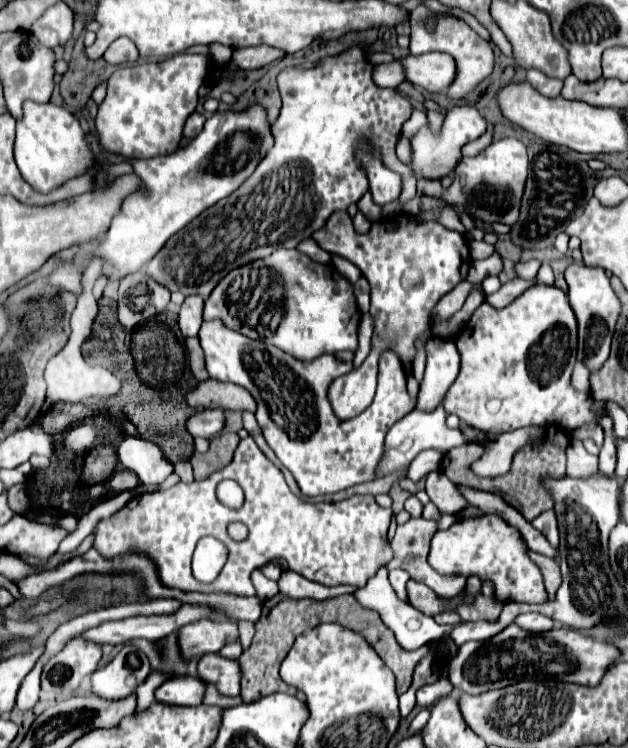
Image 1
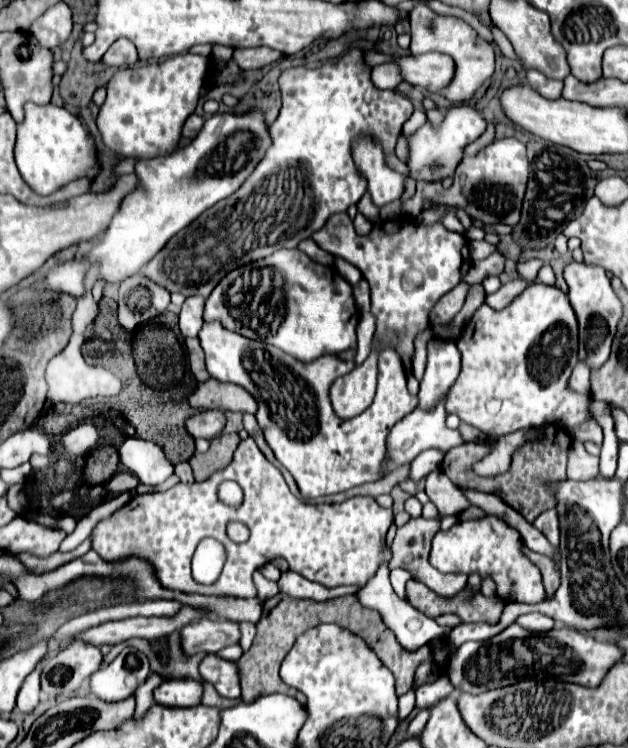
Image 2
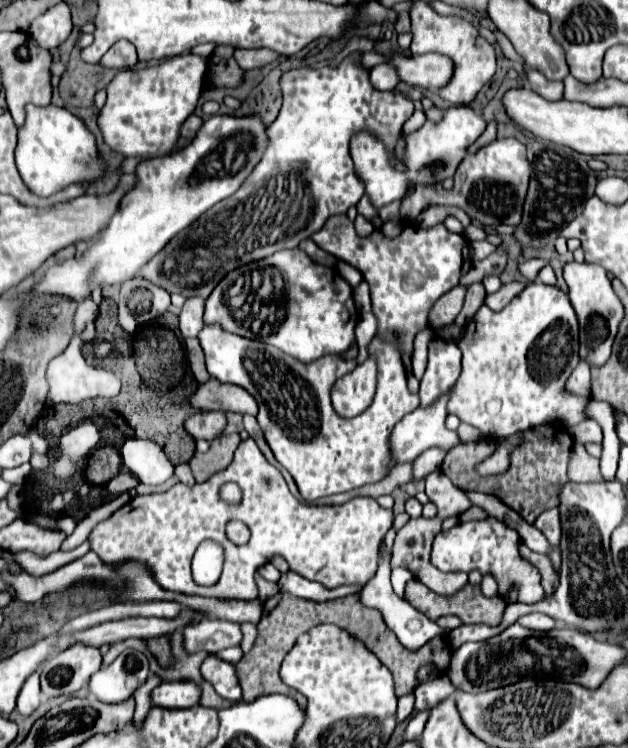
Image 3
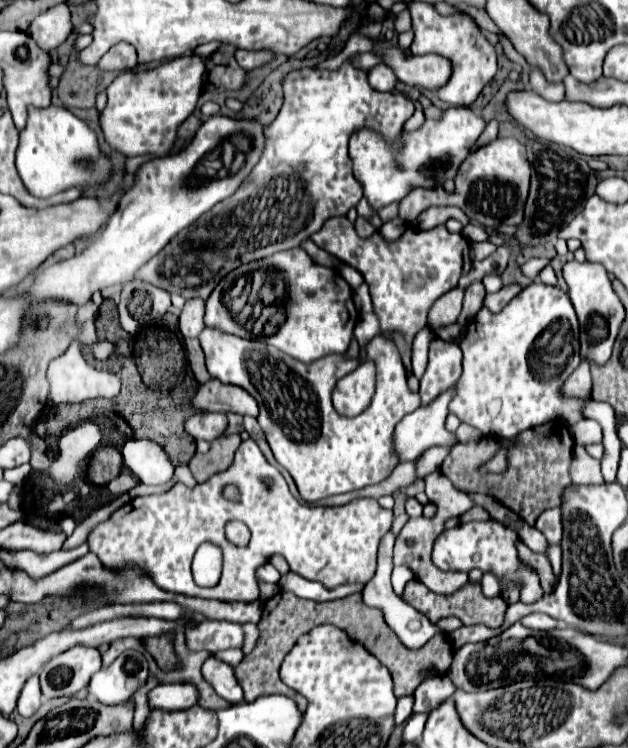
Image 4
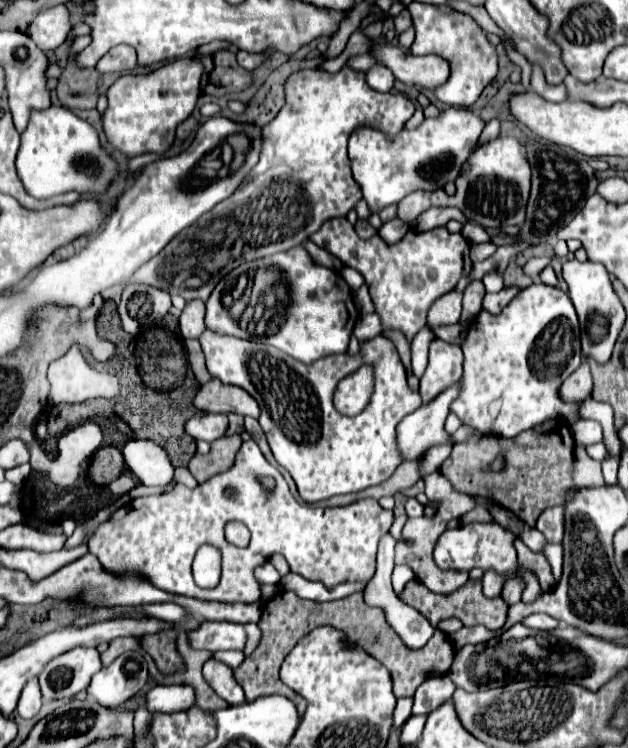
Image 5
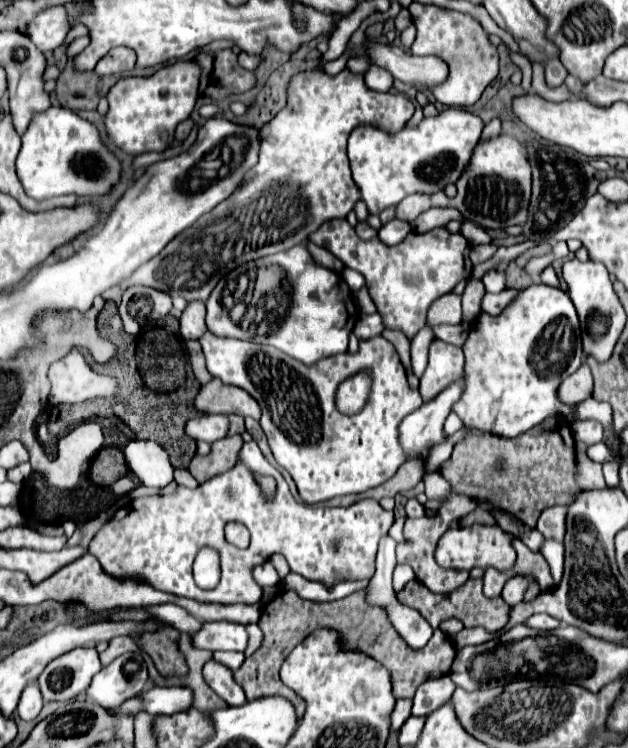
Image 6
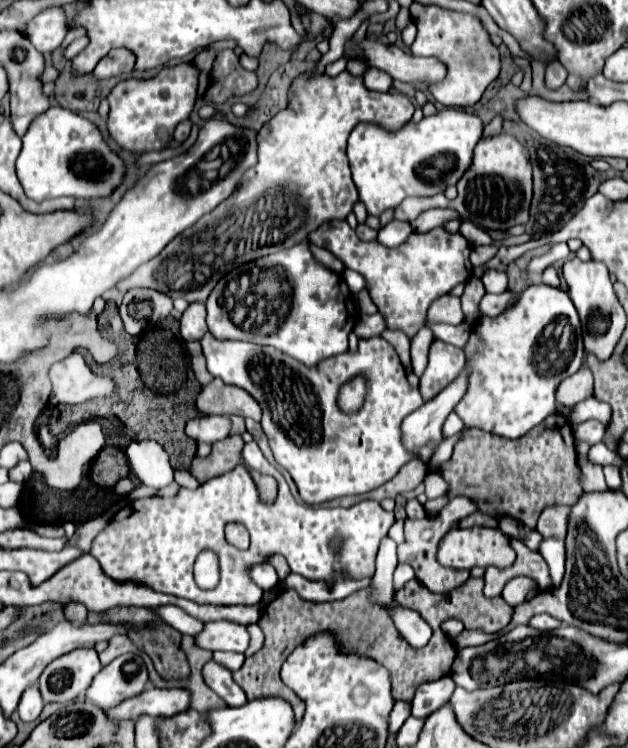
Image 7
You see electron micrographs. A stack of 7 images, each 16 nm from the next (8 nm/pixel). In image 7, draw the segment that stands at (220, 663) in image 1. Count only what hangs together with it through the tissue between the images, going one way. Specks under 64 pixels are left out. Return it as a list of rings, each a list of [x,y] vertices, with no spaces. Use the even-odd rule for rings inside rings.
[[[210,660],[204,664],[204,682],[220,696],[224,698],[224,702],[228,706],[242,706],[246,704],[246,696],[244,696],[244,690],[234,682],[232,678],[232,672],[228,668],[224,668],[222,664]]]

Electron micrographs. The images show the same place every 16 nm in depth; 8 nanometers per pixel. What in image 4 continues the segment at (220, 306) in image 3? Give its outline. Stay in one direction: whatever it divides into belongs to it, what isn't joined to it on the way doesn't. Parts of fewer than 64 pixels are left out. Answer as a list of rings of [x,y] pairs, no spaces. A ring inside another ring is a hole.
[[[228,274],[216,288],[214,292],[210,294],[210,298],[206,300],[206,324],[208,326],[216,326],[220,328],[222,332],[230,332],[230,334],[236,334],[236,336],[242,336],[242,338],[256,338],[250,330],[242,328],[240,324],[236,324],[236,320],[232,320],[232,314],[230,314],[230,308],[226,304],[226,298],[228,298],[228,290],[234,286],[234,280],[232,280],[232,274]]]

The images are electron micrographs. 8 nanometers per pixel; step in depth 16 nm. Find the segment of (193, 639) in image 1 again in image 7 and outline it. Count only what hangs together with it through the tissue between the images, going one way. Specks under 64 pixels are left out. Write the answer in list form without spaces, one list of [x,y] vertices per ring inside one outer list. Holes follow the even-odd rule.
[[[208,622],[204,624],[202,632],[194,636],[194,642],[198,648],[204,650],[232,650],[232,652],[244,652],[248,648],[248,632],[242,624],[232,622]]]

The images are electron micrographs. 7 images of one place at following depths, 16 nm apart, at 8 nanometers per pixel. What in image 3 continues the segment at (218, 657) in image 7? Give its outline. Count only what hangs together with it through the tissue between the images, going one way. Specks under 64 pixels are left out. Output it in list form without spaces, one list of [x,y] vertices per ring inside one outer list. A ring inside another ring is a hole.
[[[230,646],[230,648],[220,650],[216,656],[220,656],[220,658],[222,658],[222,660],[226,660],[226,662],[238,664],[238,660],[242,658],[242,648],[240,648],[240,646]]]

